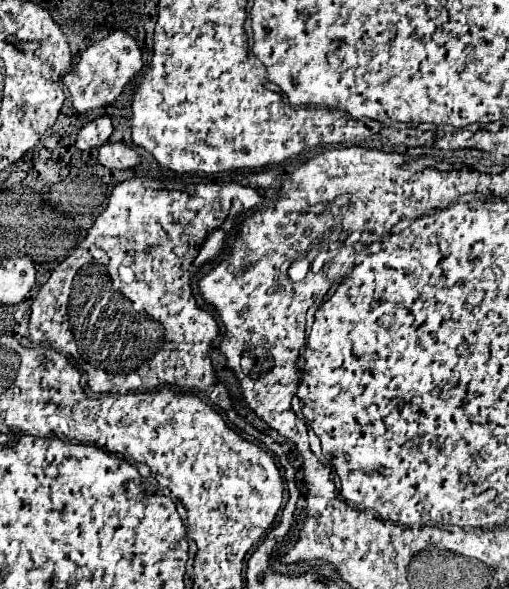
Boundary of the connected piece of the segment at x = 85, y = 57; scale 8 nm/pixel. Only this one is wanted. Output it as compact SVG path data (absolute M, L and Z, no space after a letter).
M115 31L113 35L107 35L105 39L95 41L91 47L87 47L87 51L80 56L79 65L63 77L63 83L71 93L73 107L79 113L87 113L95 107L105 107L107 103L113 103L141 67L141 49L135 39L125 31Z

